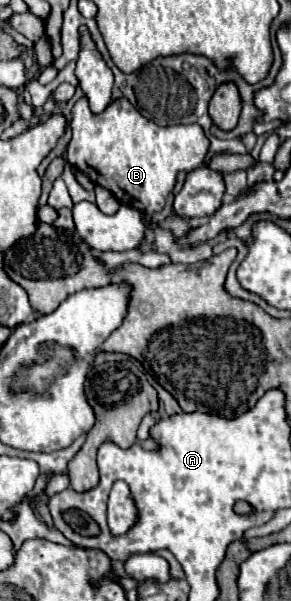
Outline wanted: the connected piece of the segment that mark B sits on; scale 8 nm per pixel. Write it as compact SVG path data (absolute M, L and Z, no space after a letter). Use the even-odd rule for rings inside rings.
M82 97L72 107L70 127L72 139L68 143L68 161L94 185L102 185L114 193L120 203L148 215L164 209L166 199L174 189L176 175L184 169L198 169L210 145L200 125L158 127L154 121L144 119L126 99L112 101L104 113L96 115L90 111L88 99ZM126 109L130 109L130 127Z

